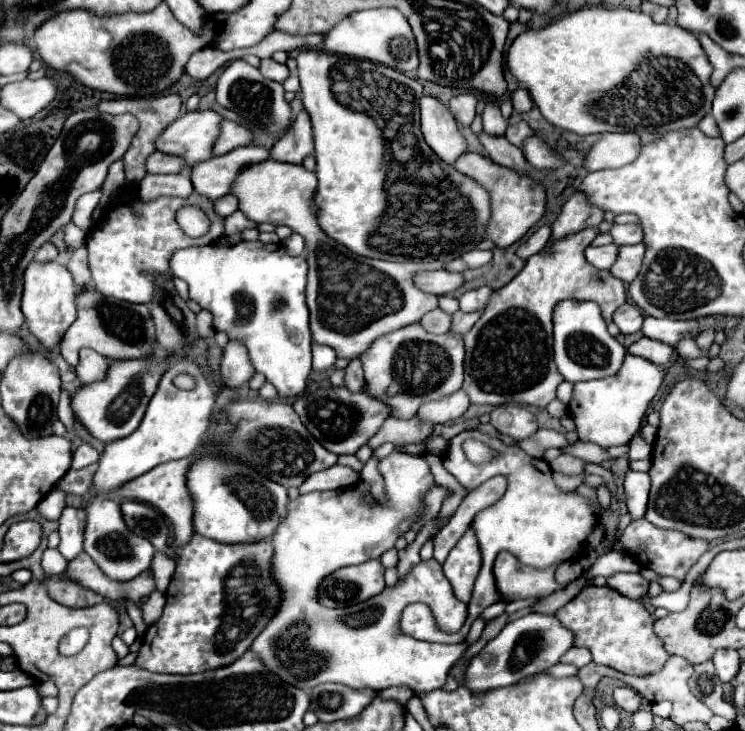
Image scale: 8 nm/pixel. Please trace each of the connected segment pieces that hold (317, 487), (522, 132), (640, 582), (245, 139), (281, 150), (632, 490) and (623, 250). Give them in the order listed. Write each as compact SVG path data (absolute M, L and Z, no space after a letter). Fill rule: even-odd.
M334 465L330 469L318 471L314 475L310 475L302 487L300 493L312 493L312 491L332 491L332 489L344 489L344 487L352 487L354 483L358 483L360 477L358 473L354 473L348 467L342 465Z
M514 113L514 115L508 119L506 139L508 139L510 143L514 143L516 147L520 147L522 141L524 141L526 137L530 137L532 133L534 133L534 131L528 127L528 123L526 123L518 113Z
M616 573L608 577L608 585L628 599L642 599L648 593L648 581L640 573Z
M224 121L222 129L220 129L220 137L214 143L212 151L214 151L214 155L224 155L236 147L250 145L252 141L254 141L254 133L248 127L234 123L234 121Z
M302 109L292 127L274 143L272 159L284 163L302 163L310 153L314 153L314 133L310 115Z
M628 471L626 481L624 481L624 491L626 491L626 507L632 521L642 519L649 500L650 475Z
M624 245L618 249L618 259L612 265L612 275L616 275L618 279L622 279L624 283L630 283L642 265L644 259L644 245Z

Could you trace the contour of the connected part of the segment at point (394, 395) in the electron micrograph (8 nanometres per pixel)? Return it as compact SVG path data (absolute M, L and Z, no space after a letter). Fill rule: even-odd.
M410 323L406 327L400 327L394 333L388 333L380 339L376 339L364 355L360 355L362 367L364 367L364 391L368 395L376 395L376 399L384 399L388 407L392 407L392 417L396 419L412 419L422 403L428 403L432 399L444 399L458 391L464 381L464 341L460 335L444 333L444 335L432 335L426 333L420 323Z

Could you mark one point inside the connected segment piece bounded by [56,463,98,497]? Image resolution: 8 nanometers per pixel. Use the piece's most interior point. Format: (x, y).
(74, 482)

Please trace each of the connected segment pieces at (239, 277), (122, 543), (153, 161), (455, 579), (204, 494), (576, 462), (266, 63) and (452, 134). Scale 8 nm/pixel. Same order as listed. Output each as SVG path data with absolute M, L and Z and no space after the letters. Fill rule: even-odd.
M242 241L230 247L180 249L172 255L170 269L188 283L190 299L212 313L214 329L246 345L256 373L262 373L278 389L280 399L304 393L312 369L312 341L304 301L308 265L304 257L288 255L282 245Z
M94 499L86 509L86 533L84 533L84 551L94 559L94 563L104 571L104 575L112 581L128 581L138 577L140 573L150 569L154 547L148 539L140 539L126 531L126 523L122 519L120 503L112 499Z
M156 151L146 161L146 171L152 173L184 173L190 171L192 165L186 163L186 159L180 159L176 155L168 155L162 151Z
M468 529L464 537L456 543L456 547L450 551L446 563L442 565L444 575L450 579L450 585L458 600L464 603L470 601L480 565L482 565L480 547L474 531Z
M200 455L200 459L188 471L188 489L192 489L194 497L194 529L198 535L206 535L208 539L216 539L218 543L258 543L260 539L270 539L278 525L284 521L288 513L288 493L278 483L258 475L252 467L242 467L234 461L216 459L216 455Z
M558 455L550 465L552 465L554 471L562 471L562 473L568 473L568 475L578 475L586 467L586 463L582 459L576 459L572 455Z
M262 59L262 63L260 63L260 73L262 73L264 77L272 79L272 81L278 81L278 83L282 83L284 79L288 79L288 75L290 75L288 67L282 65L282 63L276 63L274 59Z
M422 97L420 111L422 111L422 135L426 143L444 163L452 165L460 155L466 153L468 147L454 115L434 97Z

